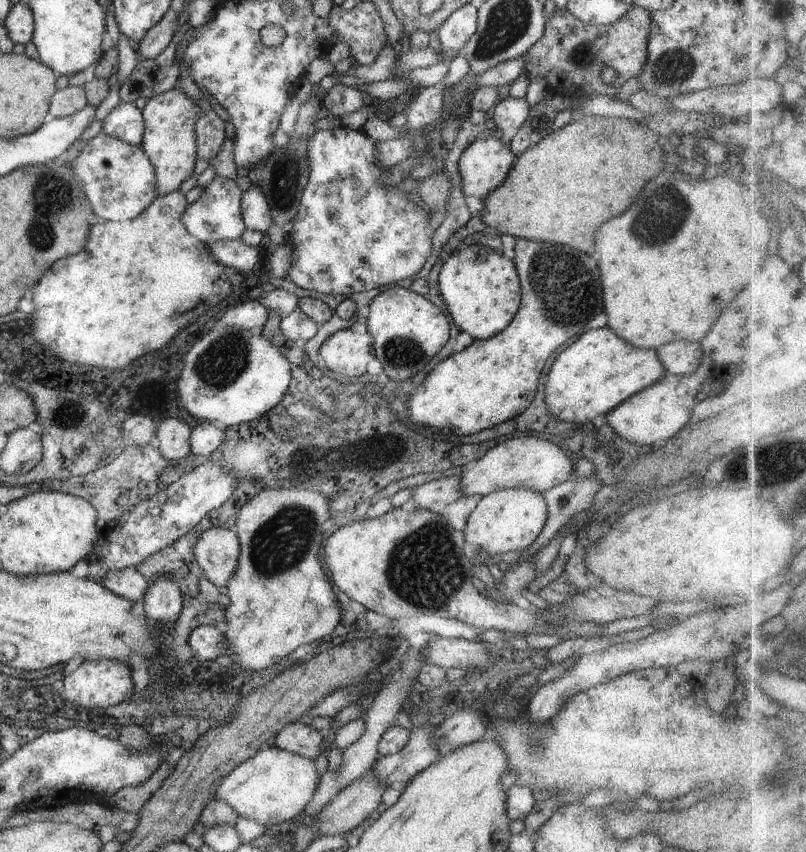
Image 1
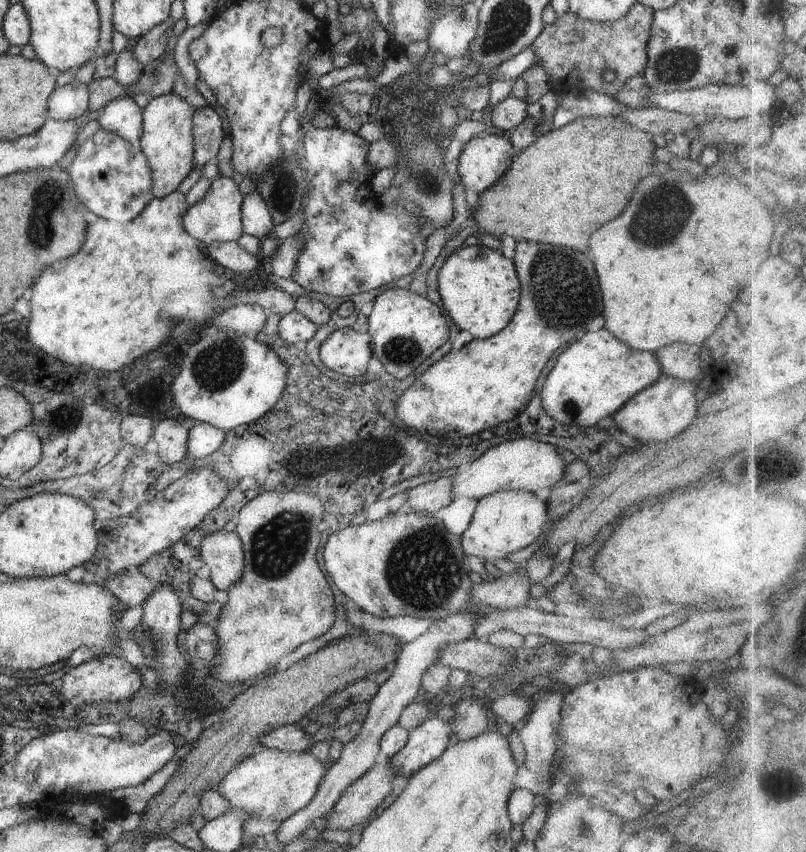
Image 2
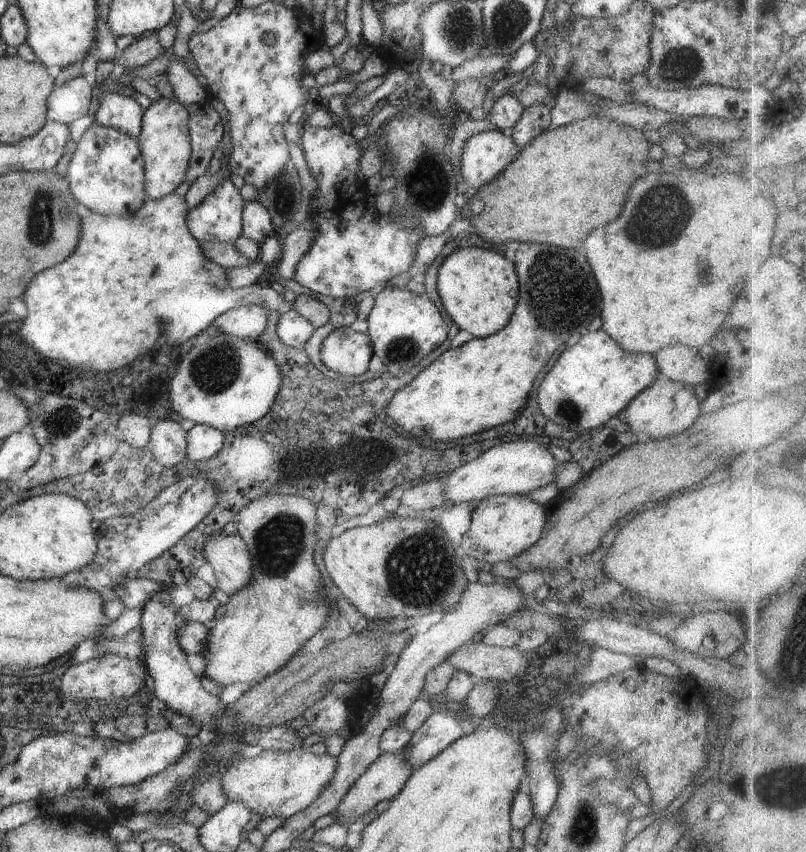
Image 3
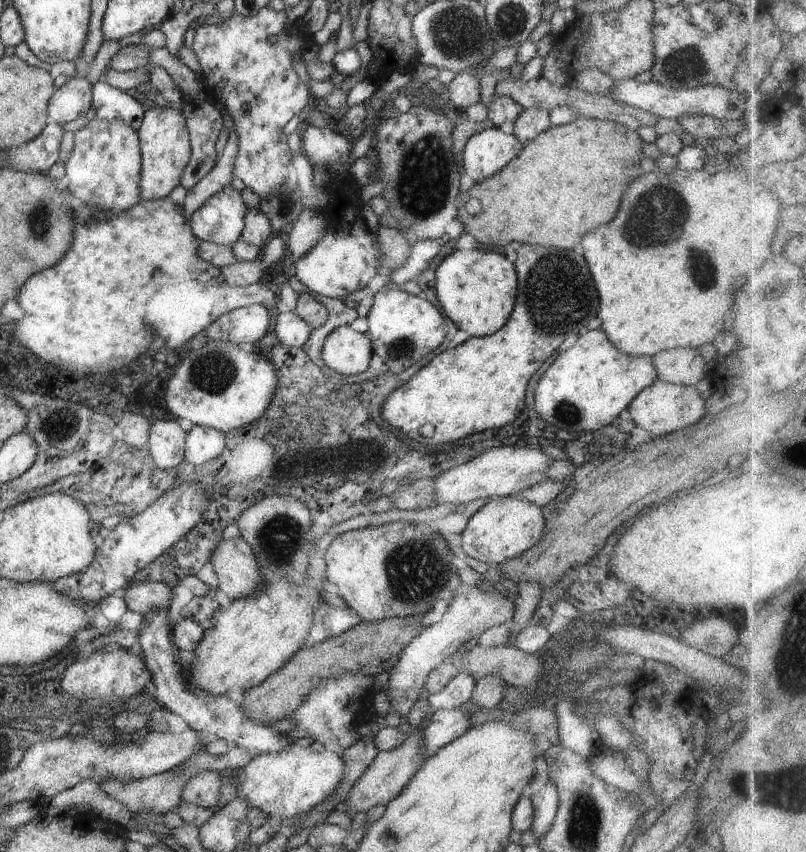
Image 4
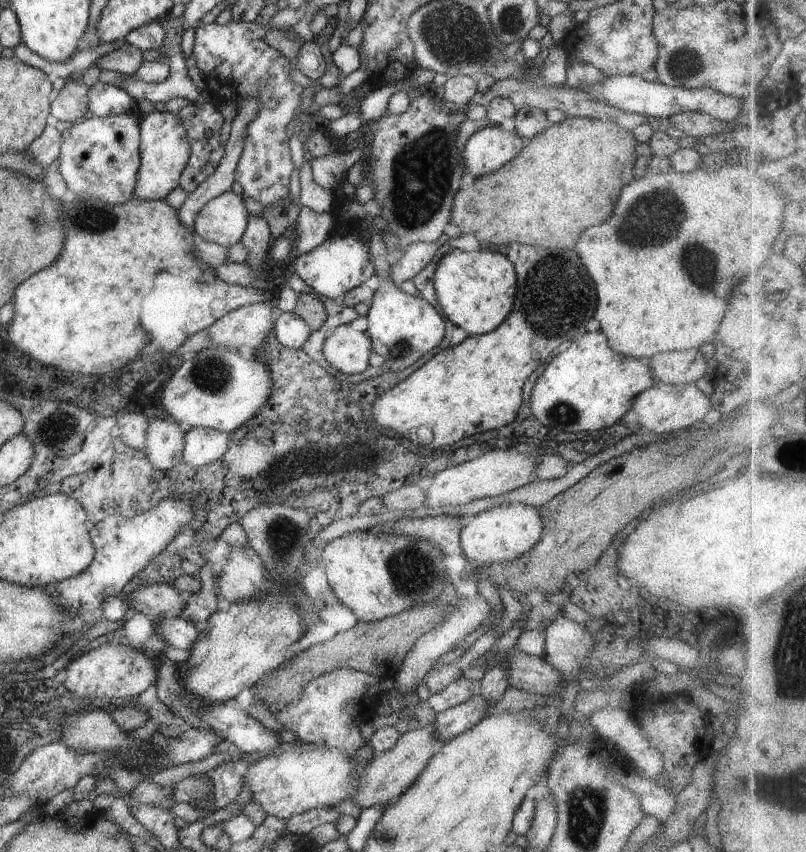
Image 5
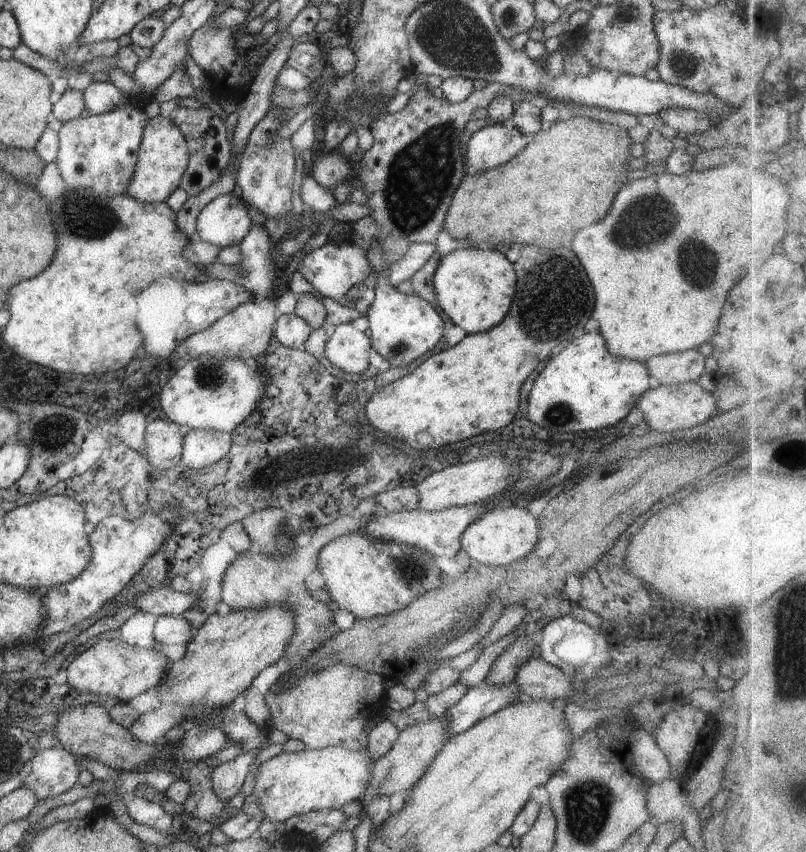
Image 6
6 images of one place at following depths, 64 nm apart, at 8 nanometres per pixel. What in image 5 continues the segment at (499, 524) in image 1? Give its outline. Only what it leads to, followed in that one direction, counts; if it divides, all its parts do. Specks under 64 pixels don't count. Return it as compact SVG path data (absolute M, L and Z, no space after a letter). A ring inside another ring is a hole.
M500 503L470 518L461 529L463 556L474 564L498 567L508 565L528 553L539 541L544 530L538 508L522 503Z

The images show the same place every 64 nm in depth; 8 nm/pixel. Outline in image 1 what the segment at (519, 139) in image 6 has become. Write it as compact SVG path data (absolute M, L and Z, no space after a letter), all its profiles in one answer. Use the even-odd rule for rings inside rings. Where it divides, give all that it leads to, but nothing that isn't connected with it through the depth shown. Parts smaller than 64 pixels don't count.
M487 133L473 140L458 163L463 195L484 201L505 181L516 157L511 147L500 142L498 133Z

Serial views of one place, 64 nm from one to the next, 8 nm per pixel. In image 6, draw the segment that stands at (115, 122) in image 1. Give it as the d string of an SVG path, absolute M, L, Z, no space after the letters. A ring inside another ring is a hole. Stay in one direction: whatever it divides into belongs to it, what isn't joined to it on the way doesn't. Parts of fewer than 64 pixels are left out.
M93 82L86 90L83 90L85 108L92 115L101 115L112 112L123 102L125 92L116 88L112 83Z

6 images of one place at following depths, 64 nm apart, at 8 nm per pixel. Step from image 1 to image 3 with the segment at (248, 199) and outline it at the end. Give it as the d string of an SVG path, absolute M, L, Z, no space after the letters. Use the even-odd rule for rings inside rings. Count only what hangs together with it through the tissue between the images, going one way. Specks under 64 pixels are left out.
M258 200L246 202L242 212L243 230L242 235L258 245L270 236L270 232L275 230L268 210L264 208Z

